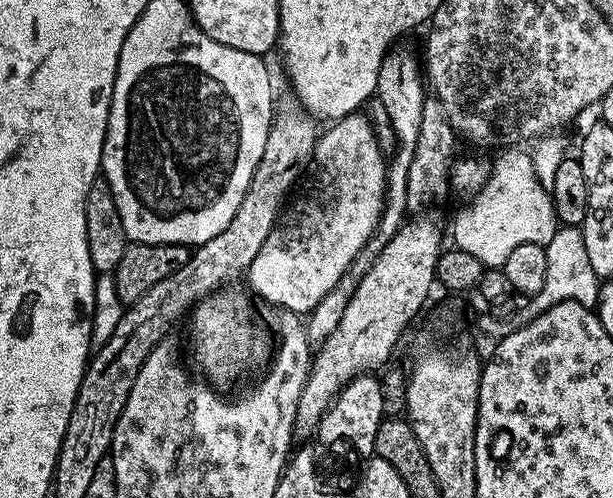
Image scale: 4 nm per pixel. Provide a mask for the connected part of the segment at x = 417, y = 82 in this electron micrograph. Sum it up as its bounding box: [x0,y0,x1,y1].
[306,47,429,343]

